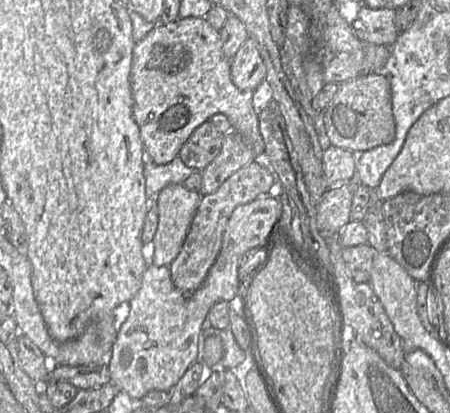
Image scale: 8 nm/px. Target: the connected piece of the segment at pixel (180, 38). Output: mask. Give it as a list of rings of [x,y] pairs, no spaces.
[[[179,17],[177,20],[170,23],[157,24],[142,39],[136,41],[132,54],[130,84],[134,100],[133,117],[139,126],[146,156],[149,156],[155,164],[164,165],[179,156],[182,145],[186,142],[193,131],[217,113],[223,113],[228,117],[233,130],[239,132],[251,147],[255,155],[255,160],[264,157],[265,144],[259,129],[258,114],[254,111],[252,106],[253,91],[241,90],[233,83],[231,78],[231,59],[227,58],[223,52],[220,32],[212,27],[204,17]]]

